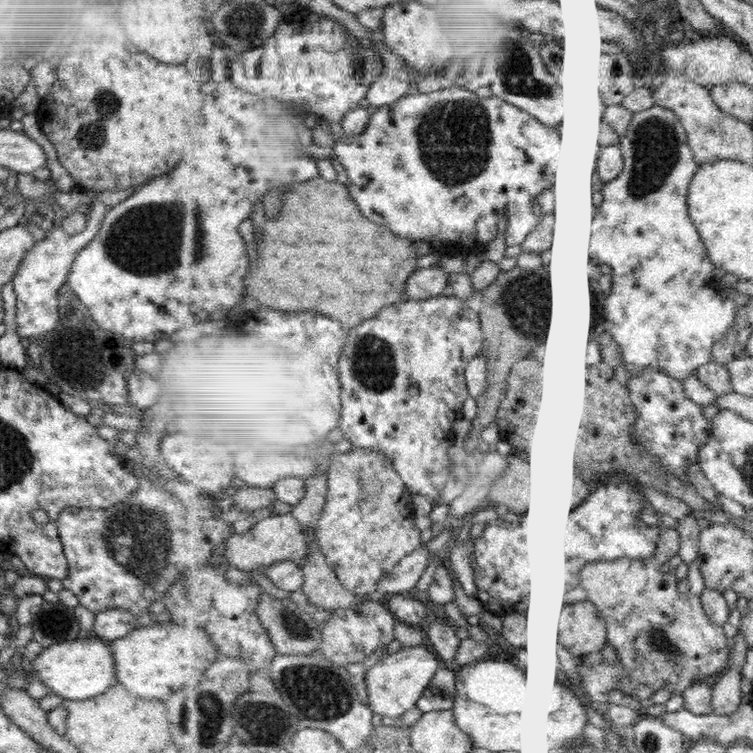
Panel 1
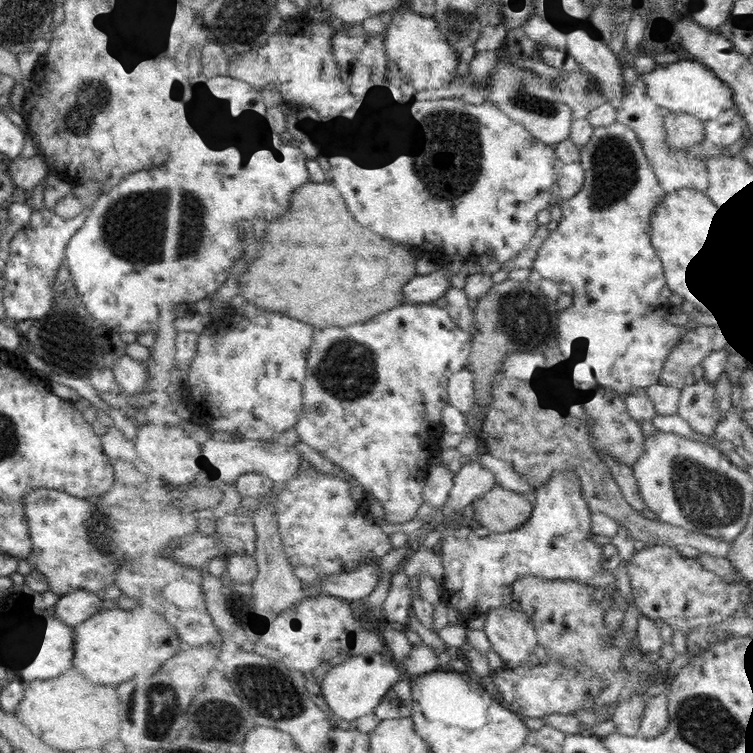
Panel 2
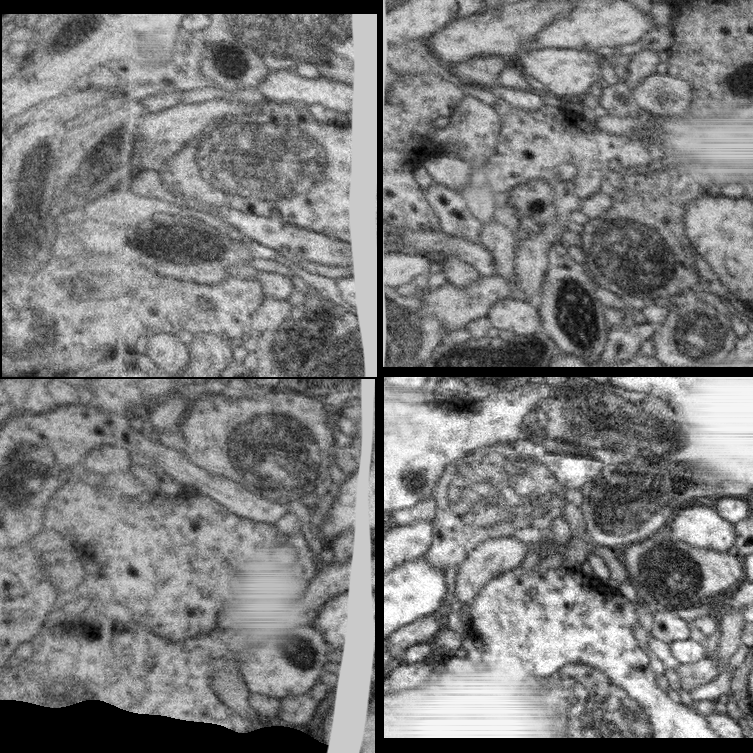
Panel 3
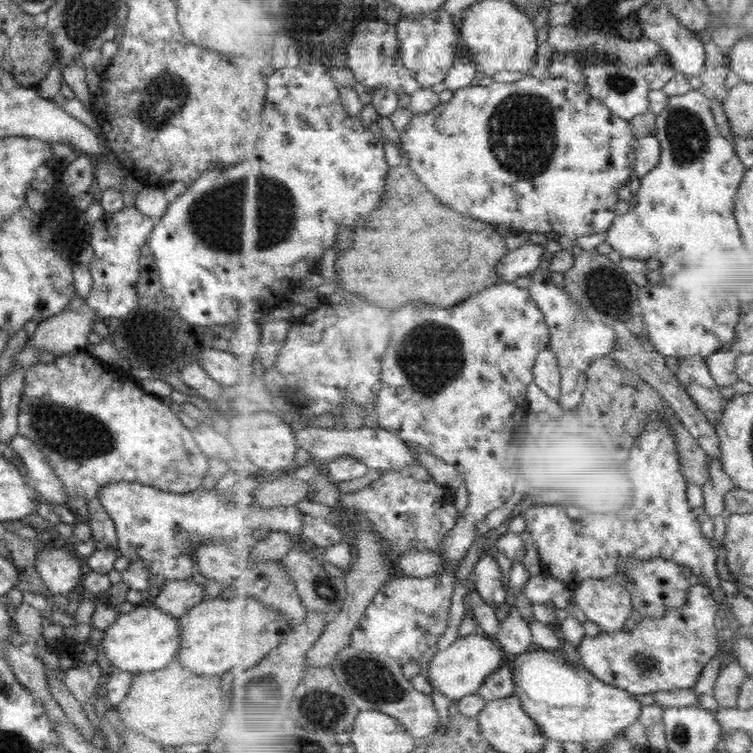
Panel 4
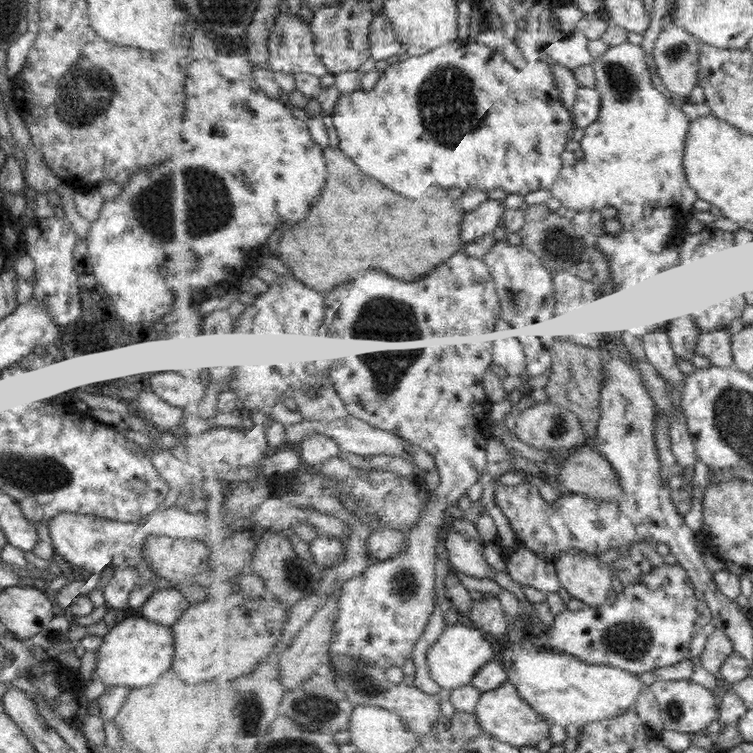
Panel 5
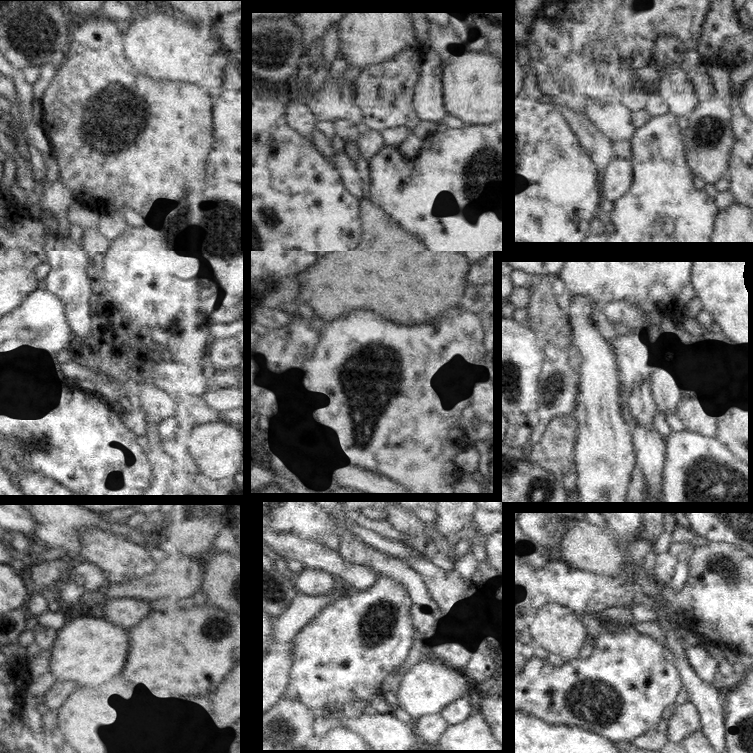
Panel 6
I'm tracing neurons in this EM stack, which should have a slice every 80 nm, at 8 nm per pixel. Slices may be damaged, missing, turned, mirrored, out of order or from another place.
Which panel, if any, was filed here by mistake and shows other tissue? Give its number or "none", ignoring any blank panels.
3

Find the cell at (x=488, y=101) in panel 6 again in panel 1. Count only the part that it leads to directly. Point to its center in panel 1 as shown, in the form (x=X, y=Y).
(x=414, y=32)

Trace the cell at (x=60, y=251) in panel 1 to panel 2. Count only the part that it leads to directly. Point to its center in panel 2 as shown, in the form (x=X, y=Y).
(x=36, y=251)

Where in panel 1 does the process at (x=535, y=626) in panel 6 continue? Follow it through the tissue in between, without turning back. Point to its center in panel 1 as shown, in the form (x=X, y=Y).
(x=582, y=631)

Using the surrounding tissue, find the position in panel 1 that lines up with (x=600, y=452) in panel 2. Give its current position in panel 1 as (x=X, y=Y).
(x=659, y=433)

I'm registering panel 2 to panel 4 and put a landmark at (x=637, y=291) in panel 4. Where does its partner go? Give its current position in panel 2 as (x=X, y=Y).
(x=556, y=318)

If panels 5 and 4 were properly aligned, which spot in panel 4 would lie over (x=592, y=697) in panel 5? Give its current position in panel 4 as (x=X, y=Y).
(x=603, y=716)

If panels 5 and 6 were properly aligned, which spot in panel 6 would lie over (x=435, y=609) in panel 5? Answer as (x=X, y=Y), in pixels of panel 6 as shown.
(x=407, y=642)

